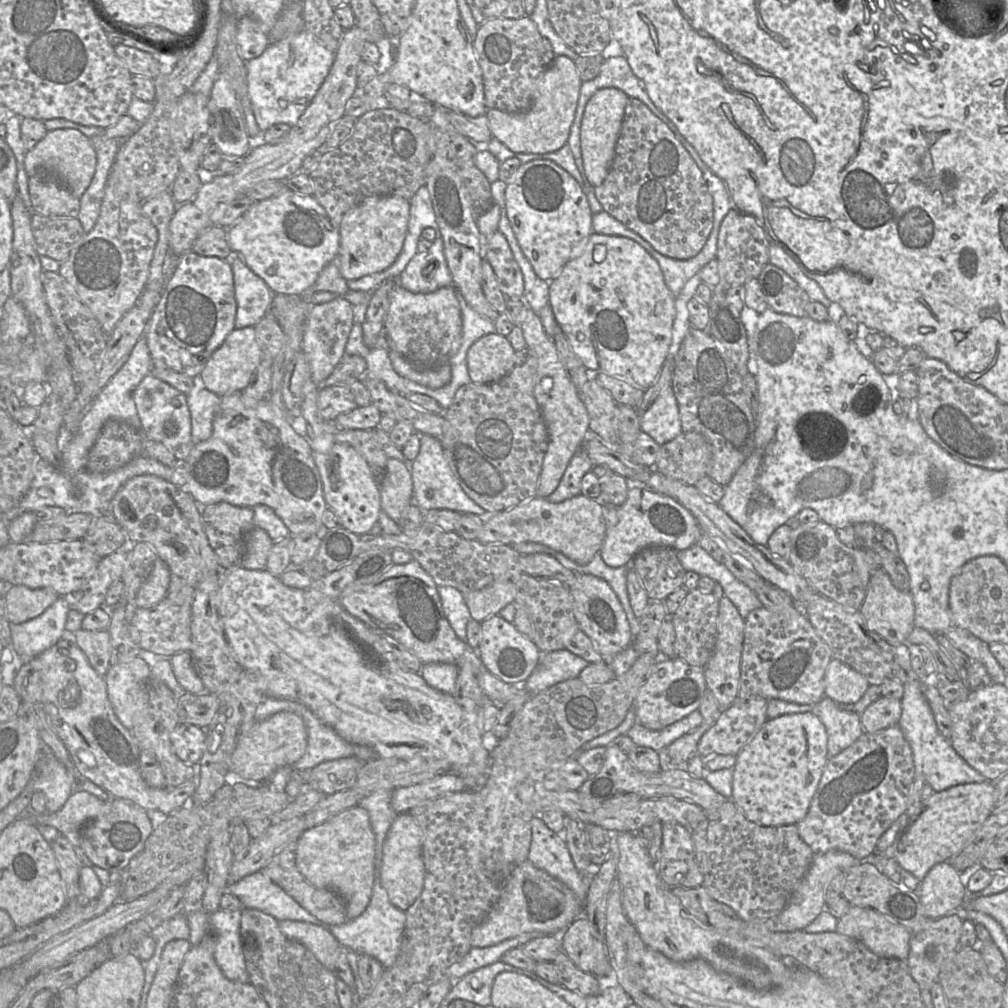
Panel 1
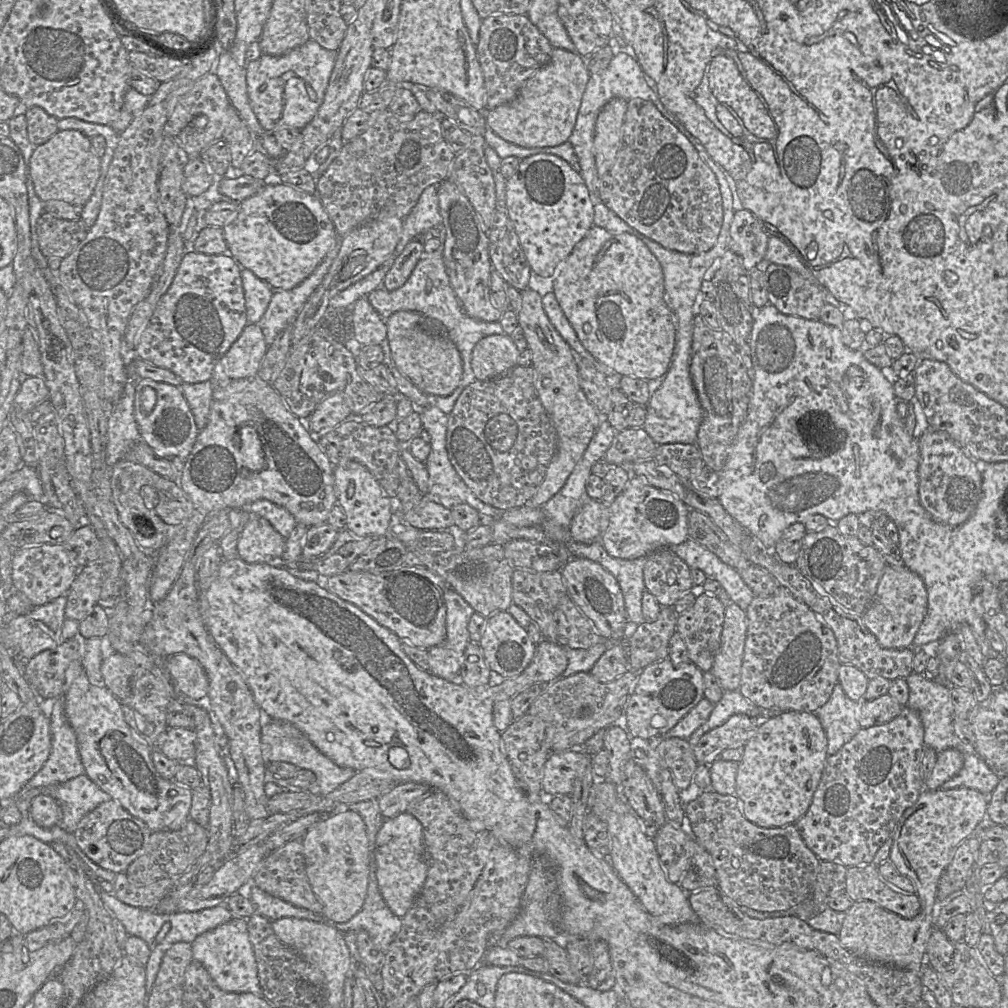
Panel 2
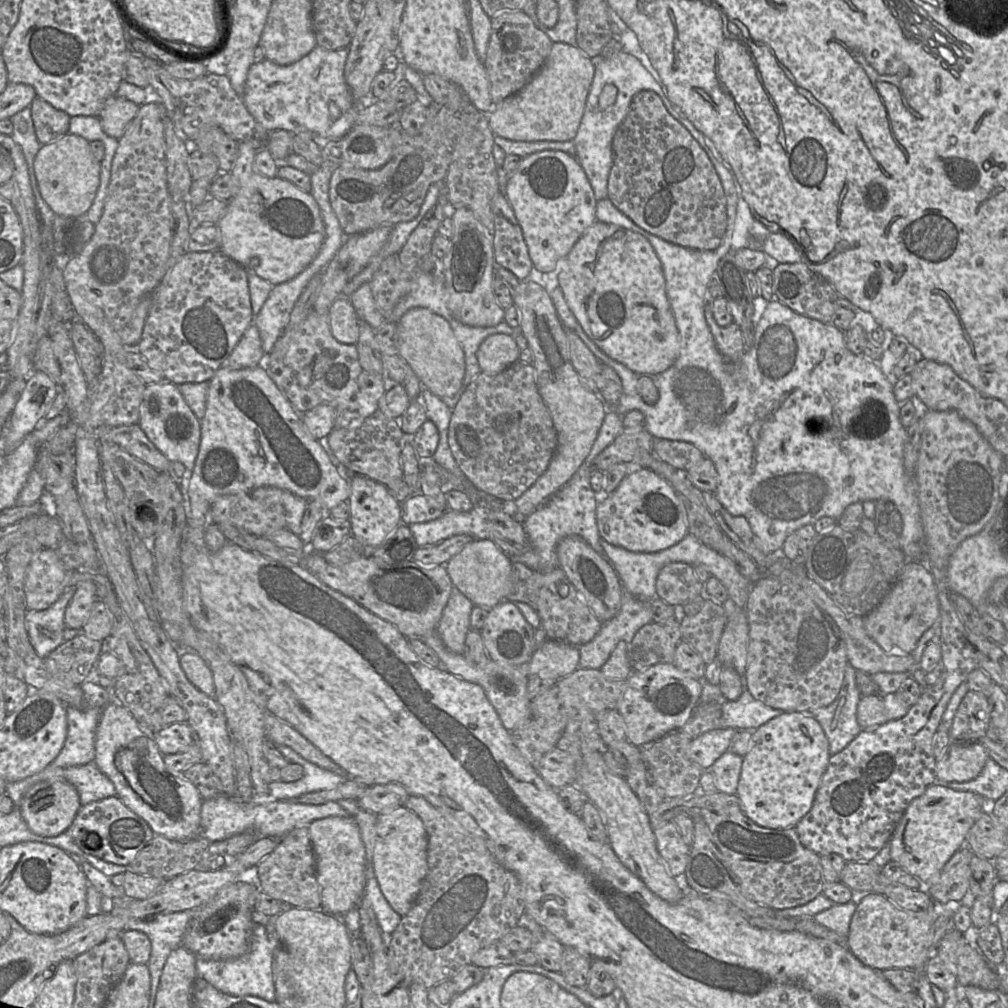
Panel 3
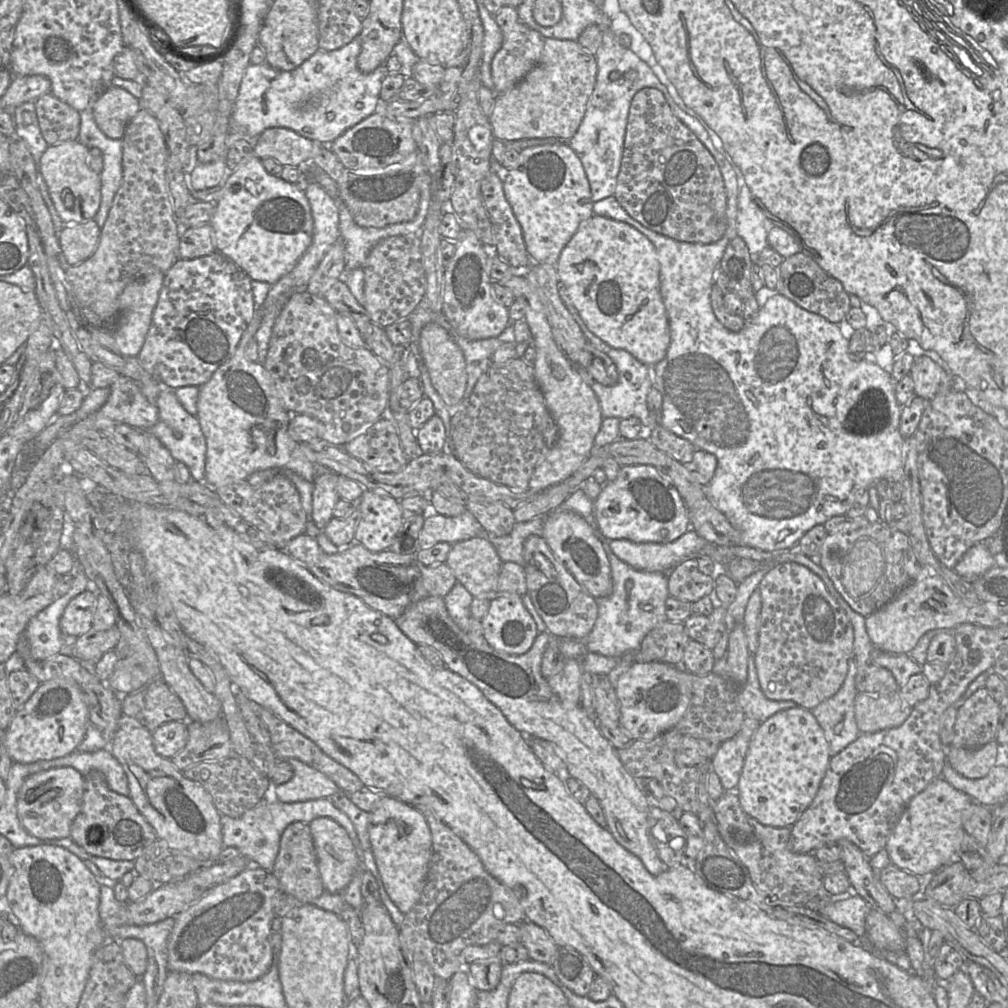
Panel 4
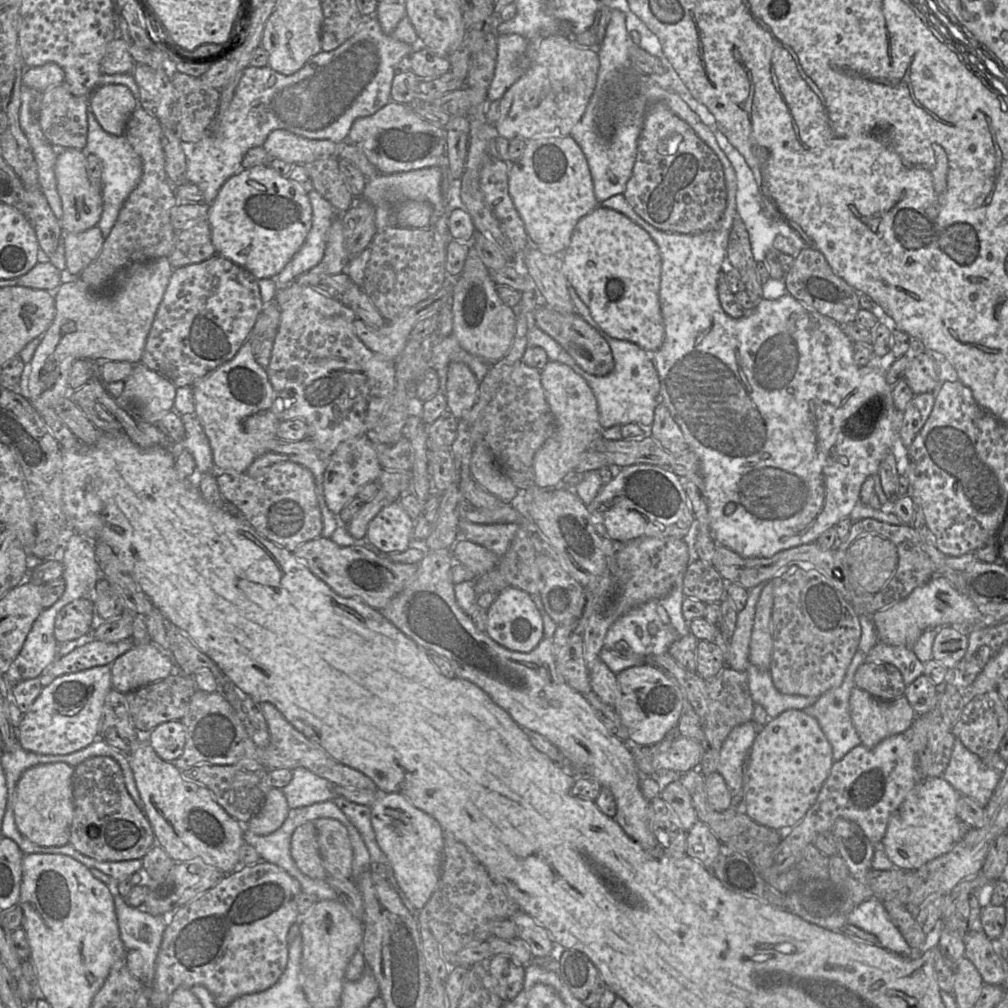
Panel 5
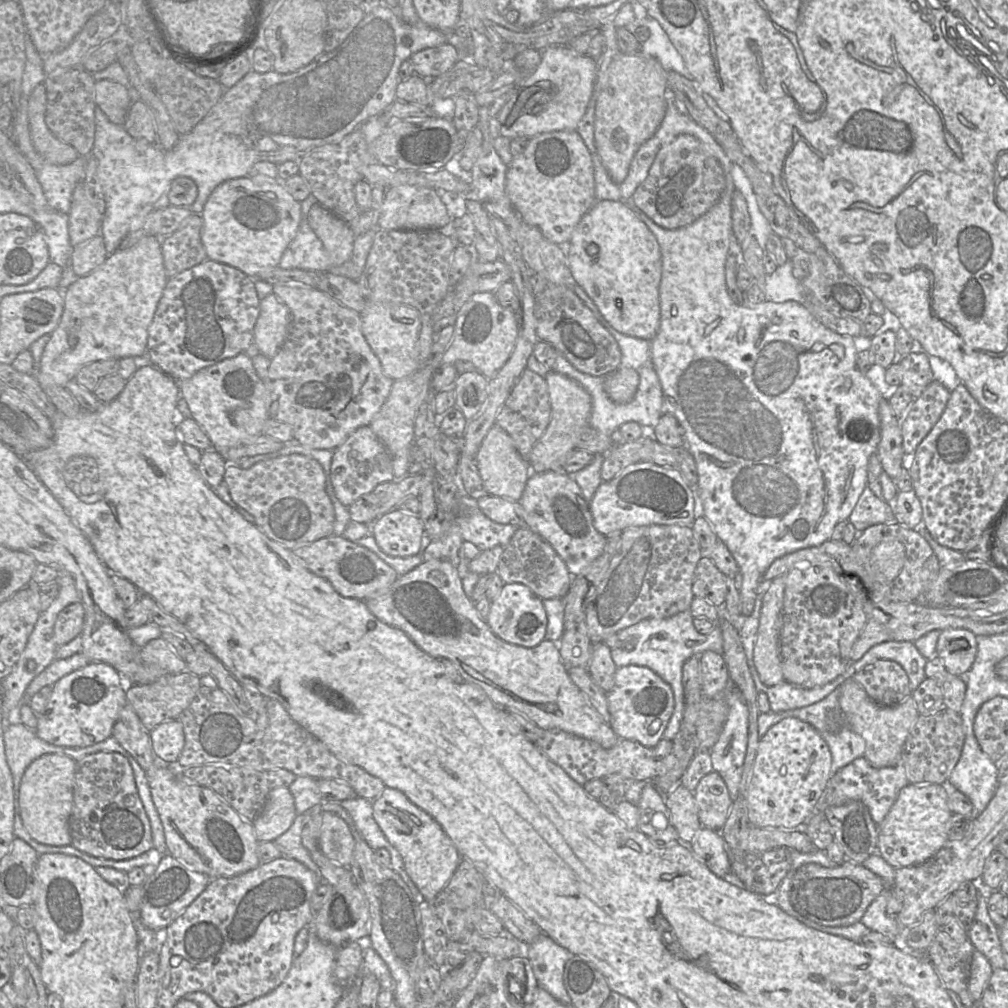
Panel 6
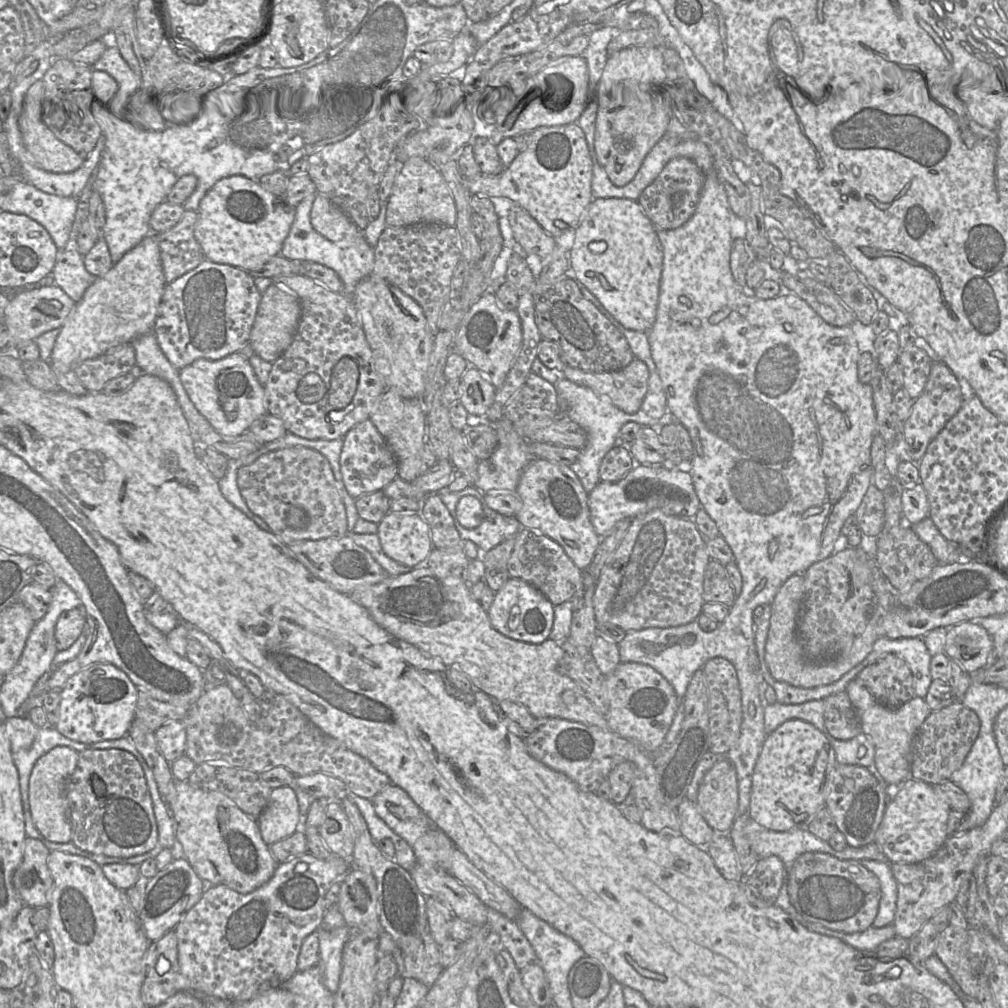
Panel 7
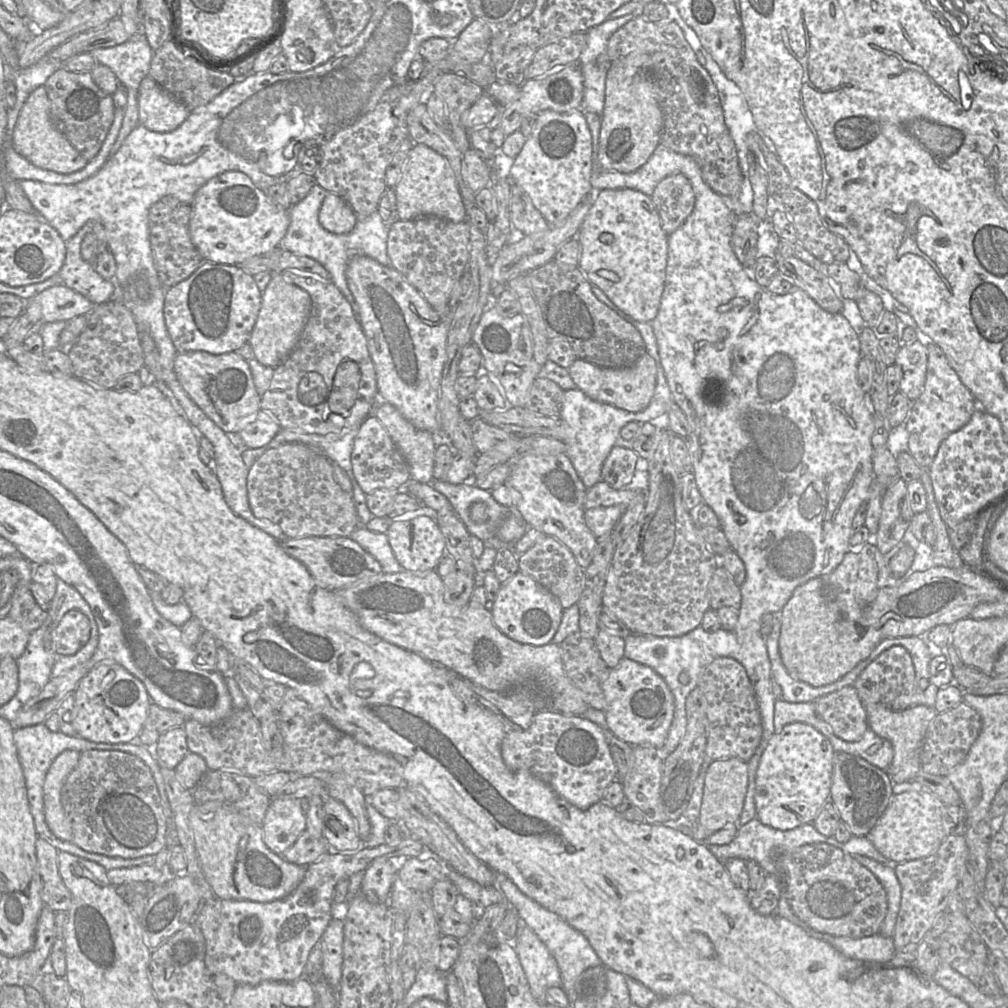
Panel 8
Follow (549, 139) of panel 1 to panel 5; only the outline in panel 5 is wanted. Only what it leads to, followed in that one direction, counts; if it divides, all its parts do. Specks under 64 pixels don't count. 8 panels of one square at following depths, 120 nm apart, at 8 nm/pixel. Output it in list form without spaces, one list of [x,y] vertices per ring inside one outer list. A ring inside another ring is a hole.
[[[549,36],[536,42],[535,58],[525,73],[505,92],[499,100],[499,118],[493,125],[496,135],[511,140],[515,137],[521,137],[530,140],[535,137],[564,137],[571,134],[573,128],[579,123],[583,117],[590,99],[594,93],[597,84],[599,70],[599,55],[595,48],[581,47],[576,43],[573,37],[567,36]]]

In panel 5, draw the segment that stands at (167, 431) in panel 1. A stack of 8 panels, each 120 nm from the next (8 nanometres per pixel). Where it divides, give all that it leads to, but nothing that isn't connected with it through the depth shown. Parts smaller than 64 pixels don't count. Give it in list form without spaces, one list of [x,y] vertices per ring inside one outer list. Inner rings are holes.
[[[185,414],[181,415],[181,420],[185,427],[185,437],[176,445],[192,454],[198,474],[212,472],[214,464],[209,439],[198,418],[195,414]]]

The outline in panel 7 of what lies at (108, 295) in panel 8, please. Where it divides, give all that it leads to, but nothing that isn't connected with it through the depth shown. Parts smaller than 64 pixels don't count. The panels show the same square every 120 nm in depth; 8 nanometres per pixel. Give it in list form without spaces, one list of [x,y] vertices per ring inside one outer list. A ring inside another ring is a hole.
[[[89,182],[77,197],[78,205],[69,238],[63,249],[58,250],[58,256],[51,272],[52,283],[60,287],[75,302],[82,298],[86,289],[97,278],[86,270],[84,255],[80,254],[77,246],[80,226],[88,216],[91,188]]]

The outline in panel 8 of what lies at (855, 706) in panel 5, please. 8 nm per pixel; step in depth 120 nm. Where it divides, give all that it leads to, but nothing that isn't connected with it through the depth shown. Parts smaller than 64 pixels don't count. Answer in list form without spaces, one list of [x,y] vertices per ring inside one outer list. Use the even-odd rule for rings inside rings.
[[[865,703],[868,728],[879,737],[888,740],[893,747],[893,759],[887,769],[892,784],[902,784],[911,781],[920,770],[920,750],[926,731],[931,721],[936,717],[934,708],[923,705],[912,706],[902,711],[893,711],[877,703]]]

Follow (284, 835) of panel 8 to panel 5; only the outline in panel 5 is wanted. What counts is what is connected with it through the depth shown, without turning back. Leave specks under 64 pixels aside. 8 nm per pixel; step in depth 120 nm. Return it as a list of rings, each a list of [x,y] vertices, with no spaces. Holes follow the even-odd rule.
[[[272,787],[258,811],[245,824],[245,829],[257,835],[268,835],[284,823],[289,806],[282,789]]]

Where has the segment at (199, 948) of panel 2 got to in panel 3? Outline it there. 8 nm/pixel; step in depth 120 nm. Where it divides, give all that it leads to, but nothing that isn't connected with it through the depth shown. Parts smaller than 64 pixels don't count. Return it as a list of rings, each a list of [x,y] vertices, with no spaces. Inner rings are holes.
[[[254,924],[248,950],[241,956],[227,960],[206,960],[197,958],[195,969],[197,977],[204,979],[217,991],[228,996],[254,996],[274,1002],[275,988],[273,982],[273,951],[267,937],[266,928]]]

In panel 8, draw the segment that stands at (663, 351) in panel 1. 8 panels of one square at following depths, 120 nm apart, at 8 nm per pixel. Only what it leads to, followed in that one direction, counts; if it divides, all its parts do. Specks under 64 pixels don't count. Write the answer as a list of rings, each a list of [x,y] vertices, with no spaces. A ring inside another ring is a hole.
[[[604,189],[596,191],[596,198],[585,217],[581,228],[576,236],[581,245],[581,253],[578,267],[583,271],[586,278],[599,287],[607,297],[623,312],[639,322],[651,323],[658,314],[662,295],[665,288],[666,267],[668,260],[668,235],[662,228],[662,223],[657,209],[650,196],[634,189]]]

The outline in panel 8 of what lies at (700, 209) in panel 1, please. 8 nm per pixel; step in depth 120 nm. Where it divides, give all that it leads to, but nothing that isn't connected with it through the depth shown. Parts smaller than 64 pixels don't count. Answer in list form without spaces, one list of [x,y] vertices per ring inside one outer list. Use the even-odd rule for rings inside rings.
[[[681,173],[662,179],[650,197],[668,236],[691,215],[696,201],[689,179]]]

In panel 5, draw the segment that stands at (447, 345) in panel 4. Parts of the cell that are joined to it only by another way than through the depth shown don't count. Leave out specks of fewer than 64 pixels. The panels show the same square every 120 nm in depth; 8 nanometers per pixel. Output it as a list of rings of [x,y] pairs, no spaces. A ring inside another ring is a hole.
[[[451,362],[448,366],[445,397],[447,410],[461,419],[471,410],[478,396],[479,384],[469,367],[463,362]]]

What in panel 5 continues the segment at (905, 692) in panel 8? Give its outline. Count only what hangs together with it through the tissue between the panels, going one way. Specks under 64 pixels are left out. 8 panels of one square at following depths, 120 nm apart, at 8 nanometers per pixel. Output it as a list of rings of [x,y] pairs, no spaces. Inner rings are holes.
[[[864,662],[854,675],[854,684],[881,701],[900,698],[906,689],[901,672],[889,663]]]

